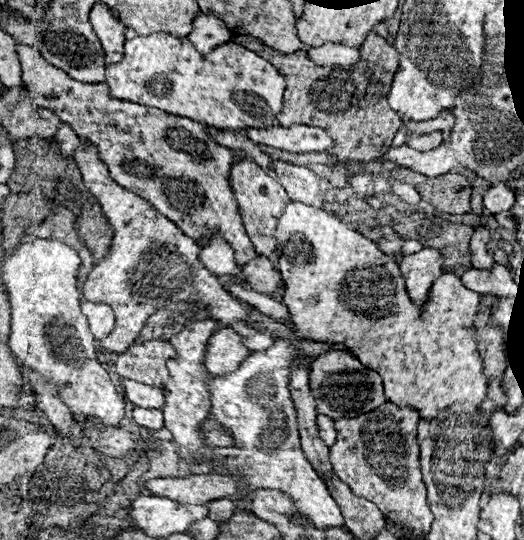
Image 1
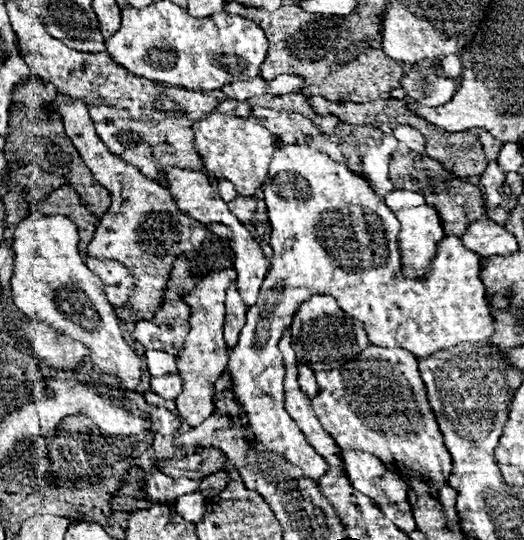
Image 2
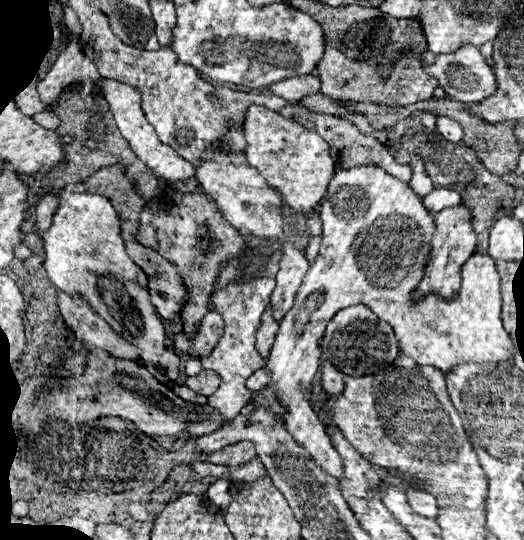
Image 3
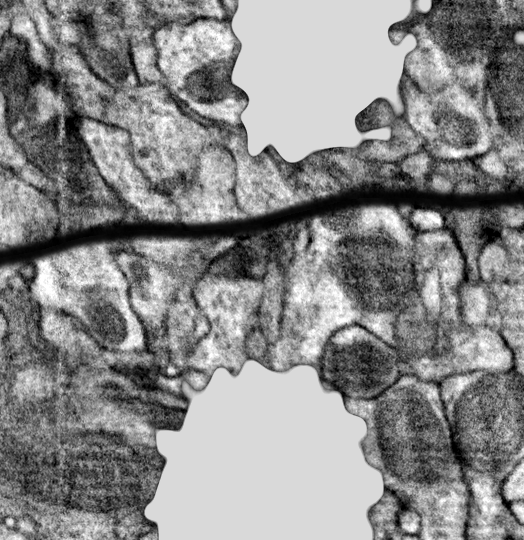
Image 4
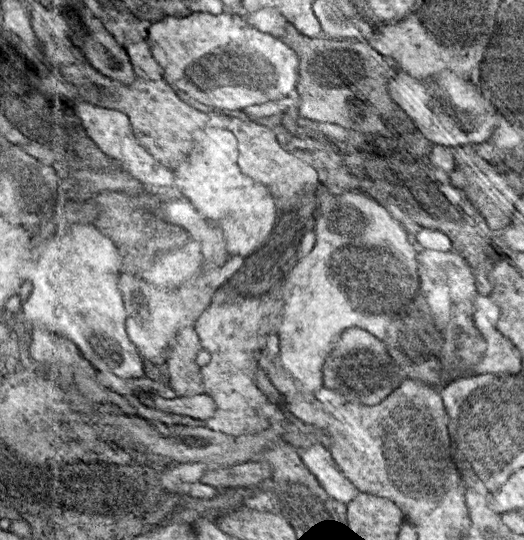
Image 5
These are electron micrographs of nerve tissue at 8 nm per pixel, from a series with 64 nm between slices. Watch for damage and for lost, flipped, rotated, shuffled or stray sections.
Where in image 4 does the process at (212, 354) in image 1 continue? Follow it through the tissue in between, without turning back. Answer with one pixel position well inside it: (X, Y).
(258, 348)

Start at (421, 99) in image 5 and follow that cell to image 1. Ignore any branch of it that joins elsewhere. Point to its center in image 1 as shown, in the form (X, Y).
(424, 143)

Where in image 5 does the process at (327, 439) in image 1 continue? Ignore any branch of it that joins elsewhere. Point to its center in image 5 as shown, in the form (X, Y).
(333, 397)

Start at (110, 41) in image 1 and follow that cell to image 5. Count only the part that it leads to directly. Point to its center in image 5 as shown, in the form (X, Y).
(147, 69)

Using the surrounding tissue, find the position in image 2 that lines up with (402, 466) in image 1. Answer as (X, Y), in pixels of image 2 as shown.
(404, 410)

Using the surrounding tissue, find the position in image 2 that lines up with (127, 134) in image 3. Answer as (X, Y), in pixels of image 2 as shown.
(81, 148)

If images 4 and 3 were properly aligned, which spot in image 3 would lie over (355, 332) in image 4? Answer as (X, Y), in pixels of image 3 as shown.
(357, 311)

